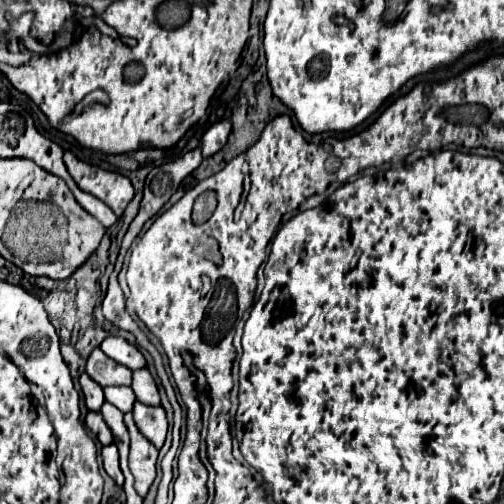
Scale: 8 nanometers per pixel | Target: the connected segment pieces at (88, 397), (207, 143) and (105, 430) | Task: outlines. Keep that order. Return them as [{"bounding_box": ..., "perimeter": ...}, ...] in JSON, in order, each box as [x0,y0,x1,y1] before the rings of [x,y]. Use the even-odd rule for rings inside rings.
[{"bounding_box":[79,374,105,410],"perimeter":[[[81,374],[79,384],[81,384],[81,388],[83,388],[87,408],[89,408],[89,410],[99,410],[99,408],[101,408],[101,404],[105,402],[103,388],[101,388],[101,386],[99,386],[95,380],[91,380],[87,374]]]},{"bounding_box":[201,120,231,156],"perimeter":[[[219,120],[211,128],[207,128],[205,134],[201,136],[203,156],[213,156],[217,150],[221,150],[227,142],[229,132],[231,132],[231,120]]]},{"bounding_box":[85,412,113,446],"perimeter":[[[89,412],[87,418],[85,418],[85,424],[87,424],[87,428],[97,436],[97,440],[99,440],[103,446],[107,446],[107,444],[113,442],[113,434],[109,432],[109,426],[107,426],[105,420],[99,416],[99,412]]]}]

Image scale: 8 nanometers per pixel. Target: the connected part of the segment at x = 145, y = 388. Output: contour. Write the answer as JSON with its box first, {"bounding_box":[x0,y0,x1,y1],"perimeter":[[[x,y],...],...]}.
{"bounding_box":[131,368,159,406],"perimeter":[[[141,368],[141,370],[133,372],[131,388],[133,388],[139,402],[149,404],[149,406],[159,406],[159,392],[157,392],[155,380],[151,378],[147,368]]]}

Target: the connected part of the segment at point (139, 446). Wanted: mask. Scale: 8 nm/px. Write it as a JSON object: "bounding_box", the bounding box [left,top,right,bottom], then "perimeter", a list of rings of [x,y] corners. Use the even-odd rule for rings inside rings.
{"bounding_box":[125,414,157,498],"perimeter":[[[125,414],[125,424],[131,434],[131,452],[129,452],[129,468],[135,476],[135,488],[141,498],[147,496],[149,486],[155,480],[155,464],[157,464],[157,448],[137,432],[137,426],[133,422],[133,414]]]}

